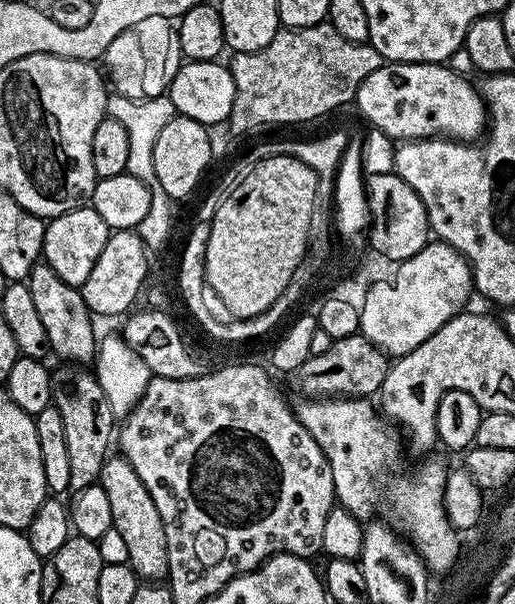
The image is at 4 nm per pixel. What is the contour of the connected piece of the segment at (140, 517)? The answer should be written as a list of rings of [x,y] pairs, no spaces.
[[[118,454],[111,455],[102,467],[100,483],[104,494],[108,494],[108,506],[112,506],[112,526],[124,537],[130,569],[138,575],[139,581],[165,581],[170,571],[164,522],[160,522],[160,513],[156,510],[156,502],[152,502],[152,494],[148,494],[148,486],[140,482],[140,474]]]

